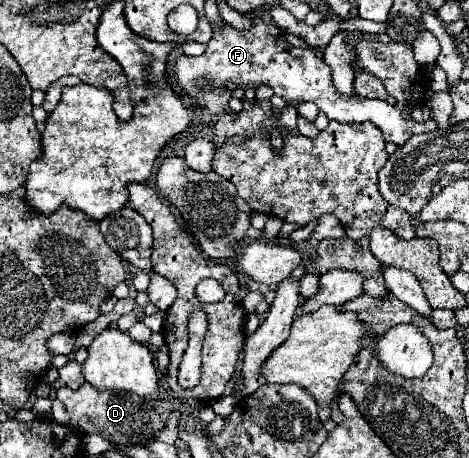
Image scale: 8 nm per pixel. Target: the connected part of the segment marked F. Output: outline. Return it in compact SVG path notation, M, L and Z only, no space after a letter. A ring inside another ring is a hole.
M261 18L251 20L251 28L237 30L229 24L223 28L213 28L213 38L207 44L205 54L201 56L181 56L175 60L173 74L181 88L181 94L187 98L185 102L191 108L209 112L211 116L219 116L221 112L229 110L229 100L233 98L233 92L243 94L247 90L257 90L259 86L269 86L277 96L281 96L287 104L293 104L295 108L301 102L317 102L319 110L329 120L339 120L345 124L351 122L371 122L375 124L387 142L393 142L397 146L403 146L413 134L431 132L435 130L433 118L425 124L407 120L399 108L391 106L383 100L369 100L361 96L341 96L331 84L331 70L323 62L323 58L317 58L313 50L309 48L293 48L289 46L285 32L275 26L267 24ZM227 80L233 80L235 88L227 88Z

